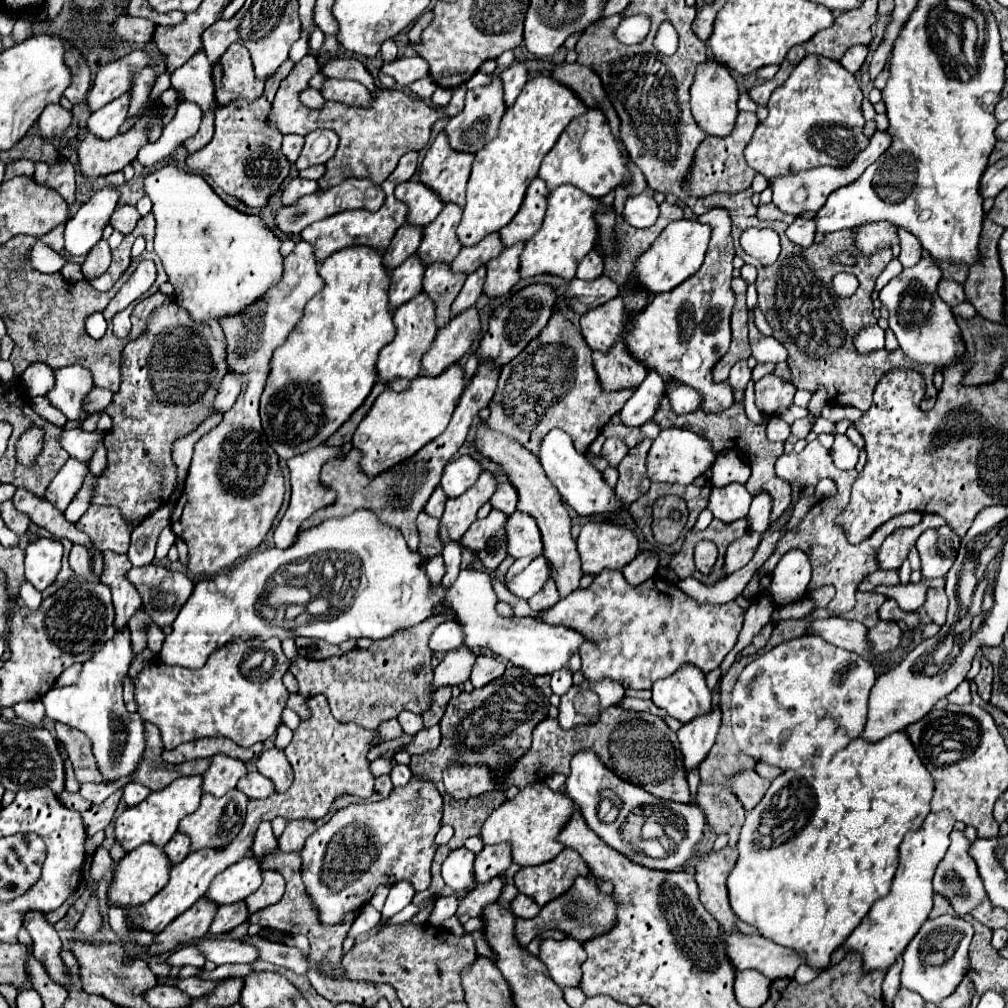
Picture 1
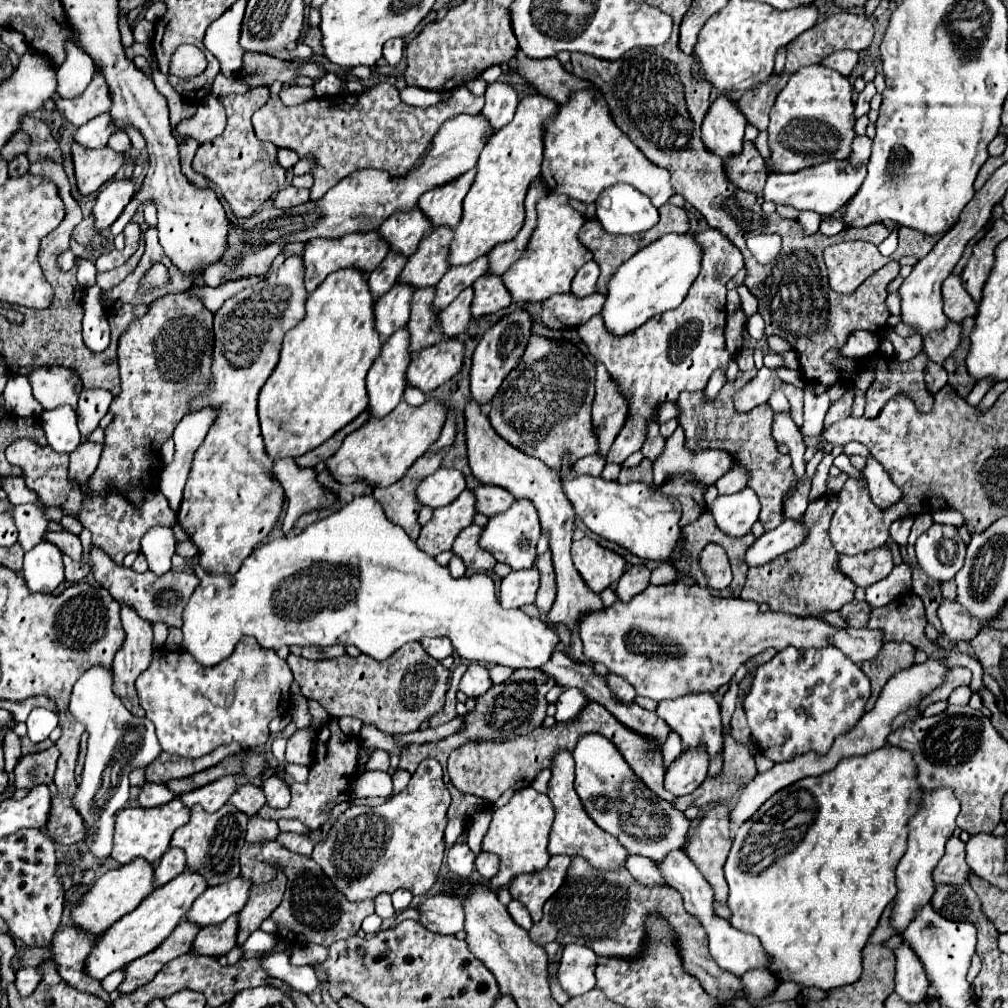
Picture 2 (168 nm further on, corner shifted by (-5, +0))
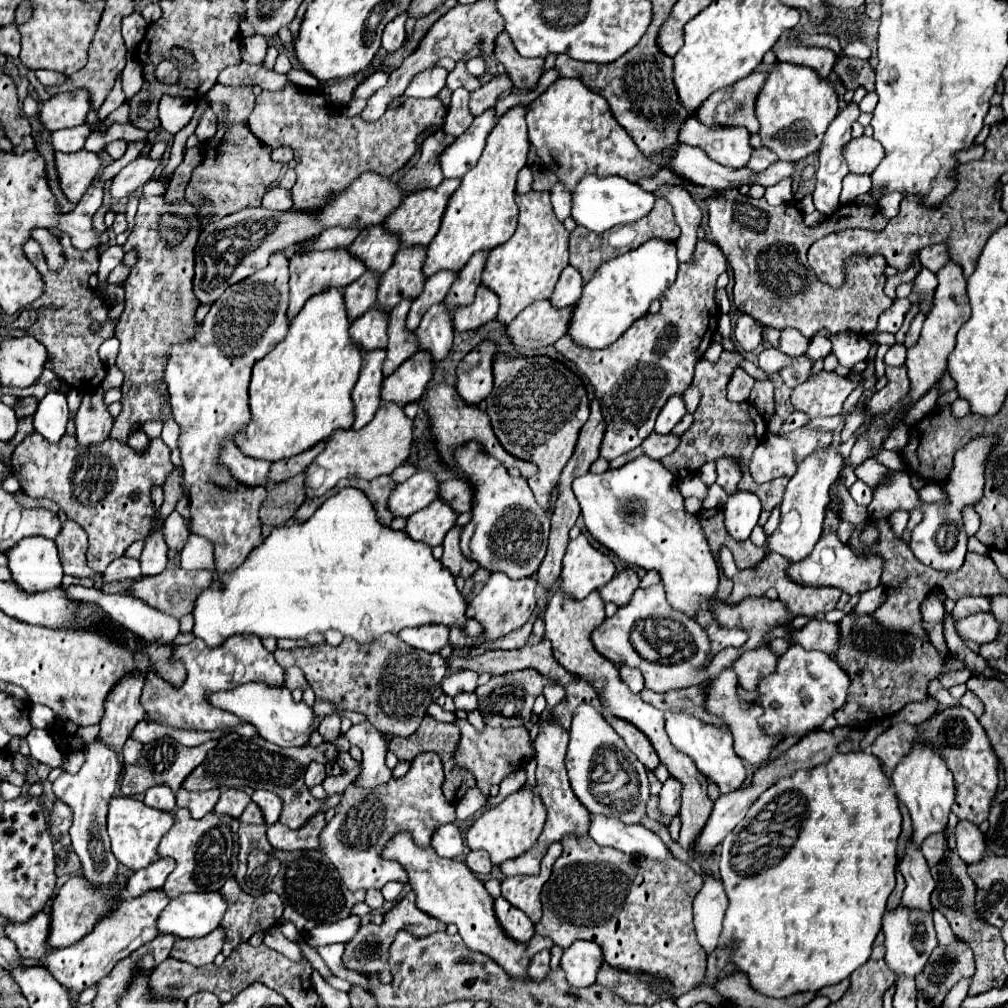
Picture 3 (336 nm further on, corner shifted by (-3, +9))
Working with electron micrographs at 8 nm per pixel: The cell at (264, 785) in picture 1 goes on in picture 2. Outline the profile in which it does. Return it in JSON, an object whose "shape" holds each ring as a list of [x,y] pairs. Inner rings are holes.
{"shape":[[[245,783],[241,785],[233,797],[227,801],[229,805],[233,805],[235,809],[239,809],[241,813],[245,813],[247,817],[253,817],[259,813],[259,809],[265,805],[265,797],[263,797],[263,789],[251,785],[251,783]]]}

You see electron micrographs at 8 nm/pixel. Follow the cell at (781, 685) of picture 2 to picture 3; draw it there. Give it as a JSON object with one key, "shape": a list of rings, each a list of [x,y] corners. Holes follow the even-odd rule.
{"shape":[[[791,644],[791,648],[779,656],[777,670],[757,682],[757,700],[753,704],[763,708],[759,726],[765,734],[777,736],[805,736],[823,726],[827,716],[841,710],[849,694],[849,674],[833,660],[831,654],[819,650],[805,650],[801,644]]]}

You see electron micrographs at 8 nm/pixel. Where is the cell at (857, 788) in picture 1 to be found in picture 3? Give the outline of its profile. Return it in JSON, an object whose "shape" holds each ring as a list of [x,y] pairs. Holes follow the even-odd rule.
{"shape":[[[865,750],[857,752],[839,752],[835,754],[827,764],[821,764],[813,770],[799,770],[793,776],[777,780],[769,790],[765,790],[757,802],[749,808],[747,816],[727,834],[727,838],[721,842],[721,880],[725,886],[725,892],[729,896],[729,908],[725,912],[723,920],[723,932],[719,942],[729,944],[737,942],[737,950],[731,958],[731,962],[737,964],[741,972],[749,976],[749,982],[753,982],[753,988],[759,988],[765,996],[773,998],[785,998],[793,992],[817,992],[823,986],[839,984],[841,980],[849,978],[859,966],[863,966],[871,956],[871,944],[881,930],[881,918],[885,912],[885,904],[889,894],[895,888],[895,866],[897,866],[897,840],[901,834],[901,810],[897,792],[891,784],[891,778],[883,772],[883,762]]]}

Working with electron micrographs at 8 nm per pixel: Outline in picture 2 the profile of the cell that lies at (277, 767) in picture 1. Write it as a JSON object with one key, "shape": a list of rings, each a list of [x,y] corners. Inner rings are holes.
{"shape":[[[269,777],[263,785],[263,793],[265,793],[267,805],[273,809],[285,809],[291,801],[289,785],[283,783],[279,777]]]}

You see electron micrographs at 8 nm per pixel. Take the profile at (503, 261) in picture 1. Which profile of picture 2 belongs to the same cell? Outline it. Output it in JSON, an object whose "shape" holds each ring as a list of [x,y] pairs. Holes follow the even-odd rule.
{"shape":[[[499,275],[479,277],[479,281],[475,281],[473,285],[473,291],[475,291],[475,297],[471,303],[471,319],[499,313],[501,309],[511,305],[511,295],[505,289]]]}

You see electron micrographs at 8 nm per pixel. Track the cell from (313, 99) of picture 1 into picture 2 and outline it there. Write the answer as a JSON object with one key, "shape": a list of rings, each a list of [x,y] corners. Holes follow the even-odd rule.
{"shape":[[[287,85],[279,91],[279,99],[285,103],[285,105],[299,105],[299,103],[305,103],[309,101],[311,97],[315,97],[313,93],[313,87],[299,87],[299,85]]]}

